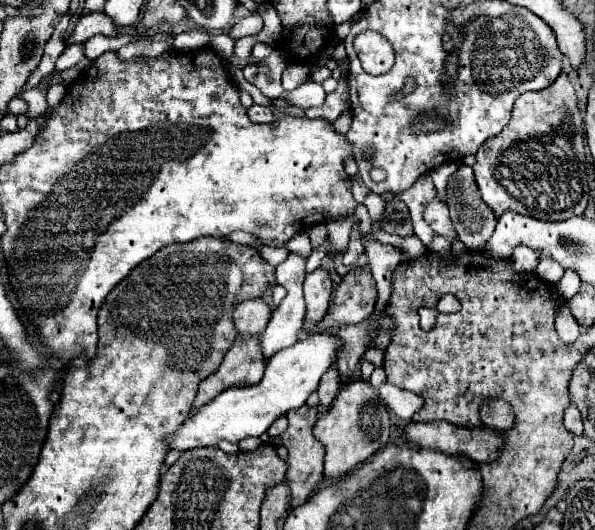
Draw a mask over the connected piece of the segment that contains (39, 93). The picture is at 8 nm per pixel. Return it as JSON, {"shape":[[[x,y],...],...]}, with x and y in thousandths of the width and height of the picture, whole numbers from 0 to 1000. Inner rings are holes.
{"shape":[[[87,140],[74,143],[74,147],[67,151],[67,158],[61,158],[57,166],[37,174],[37,185],[40,185],[40,189],[47,192],[47,200],[50,200],[47,219],[61,219],[67,208],[77,204],[77,166],[84,162],[84,147],[87,147]]]}

